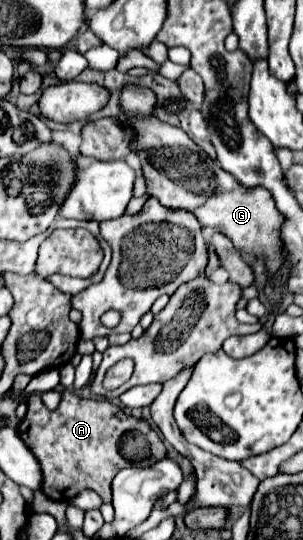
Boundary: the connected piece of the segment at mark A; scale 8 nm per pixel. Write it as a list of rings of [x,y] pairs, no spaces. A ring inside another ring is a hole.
[[[69,390],[61,392],[61,402],[55,410],[49,410],[39,394],[31,394],[27,398],[27,414],[19,422],[19,432],[41,464],[43,494],[55,502],[71,500],[83,490],[95,490],[105,504],[111,504],[111,482],[119,470],[129,466],[147,468],[167,458],[163,440],[145,418],[125,414],[107,400],[83,400]],[[137,438],[145,442],[137,444]]]

